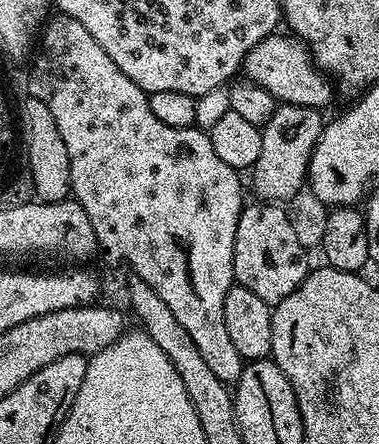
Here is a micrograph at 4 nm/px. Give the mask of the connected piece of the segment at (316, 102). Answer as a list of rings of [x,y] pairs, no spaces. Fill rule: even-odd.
[[[293,33],[282,34],[269,35],[264,41],[257,43],[242,63],[241,74],[256,85],[268,89],[268,93],[272,93],[279,104],[291,103],[301,107],[326,109],[330,98],[336,95],[331,80],[318,68],[307,44]]]

